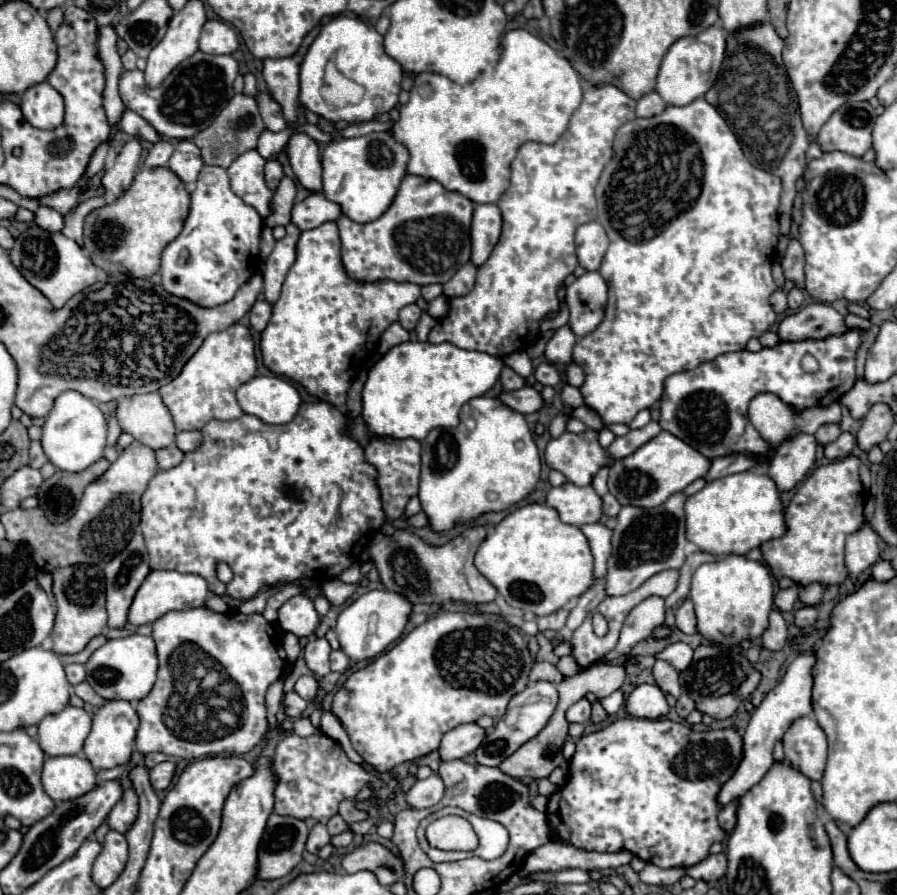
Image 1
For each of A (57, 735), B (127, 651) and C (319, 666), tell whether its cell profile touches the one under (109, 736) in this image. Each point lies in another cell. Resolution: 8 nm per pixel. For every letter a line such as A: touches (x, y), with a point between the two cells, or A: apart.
A: touches (88, 734)
B: touches (121, 699)
C: apart

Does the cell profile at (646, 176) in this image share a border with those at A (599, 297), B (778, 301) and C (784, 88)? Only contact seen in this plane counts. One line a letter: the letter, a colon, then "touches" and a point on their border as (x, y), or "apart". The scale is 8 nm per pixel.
A: touches (604, 308)
B: touches (771, 303)
C: touches (747, 157)

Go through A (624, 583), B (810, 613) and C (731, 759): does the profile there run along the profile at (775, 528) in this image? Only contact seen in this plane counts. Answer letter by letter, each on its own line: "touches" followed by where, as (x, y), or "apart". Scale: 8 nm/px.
A: touches (685, 521)
B: apart
C: apart

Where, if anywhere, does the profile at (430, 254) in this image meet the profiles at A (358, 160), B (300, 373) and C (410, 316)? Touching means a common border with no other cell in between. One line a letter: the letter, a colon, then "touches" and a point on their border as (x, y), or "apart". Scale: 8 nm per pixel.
A: touches (382, 214)
B: touches (362, 280)
C: apart

